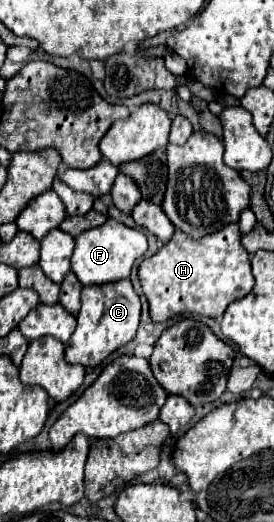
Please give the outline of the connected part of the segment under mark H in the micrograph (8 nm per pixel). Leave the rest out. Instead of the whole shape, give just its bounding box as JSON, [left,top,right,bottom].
[137,224,253,322]

